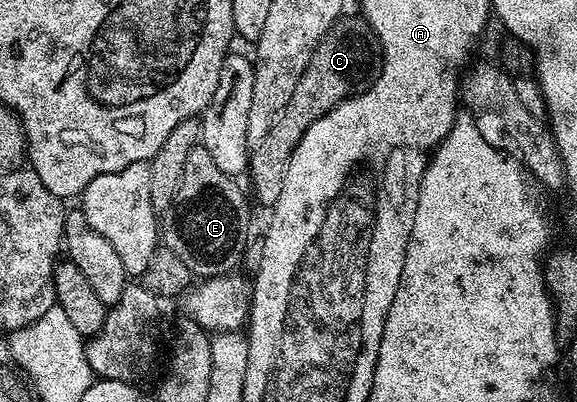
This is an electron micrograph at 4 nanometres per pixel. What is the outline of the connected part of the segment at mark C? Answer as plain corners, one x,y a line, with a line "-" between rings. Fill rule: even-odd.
340,17
331,26
321,45
317,45
305,73
301,73
301,81
297,81
297,85
291,88
289,105
281,109
269,133
261,137
261,145
250,148
251,187
255,190
256,201
264,209
274,207
277,197
281,197
281,185
285,185
285,169
289,165
289,157
293,149
297,149
301,137
305,137
305,129
333,110
342,99
350,99
368,82
367,70
371,67
371,47
367,44
369,31
358,18
347,18

